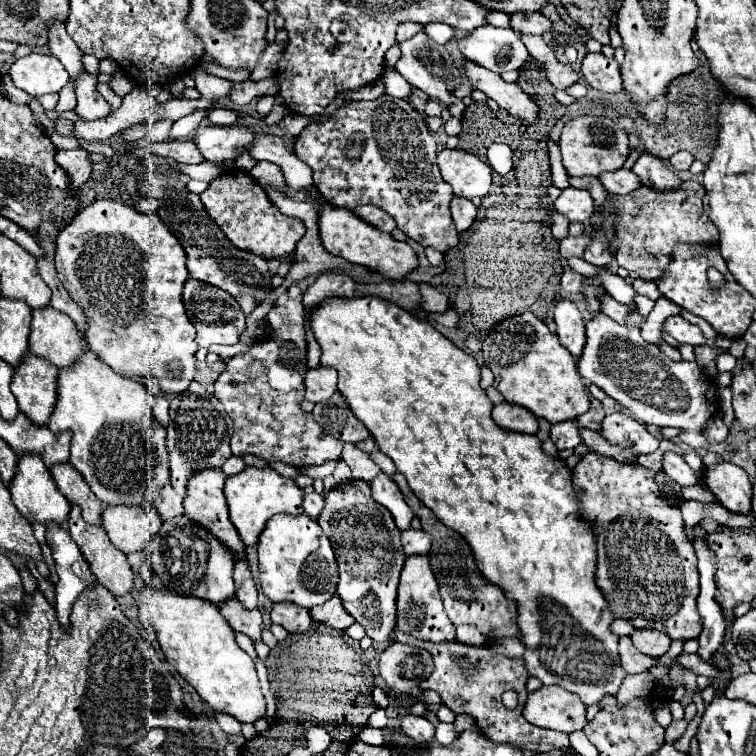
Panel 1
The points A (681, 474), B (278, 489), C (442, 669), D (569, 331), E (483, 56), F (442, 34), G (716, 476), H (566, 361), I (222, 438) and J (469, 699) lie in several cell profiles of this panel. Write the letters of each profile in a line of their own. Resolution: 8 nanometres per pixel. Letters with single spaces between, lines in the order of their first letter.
A
B
C J
D
E
F
G
H
I

